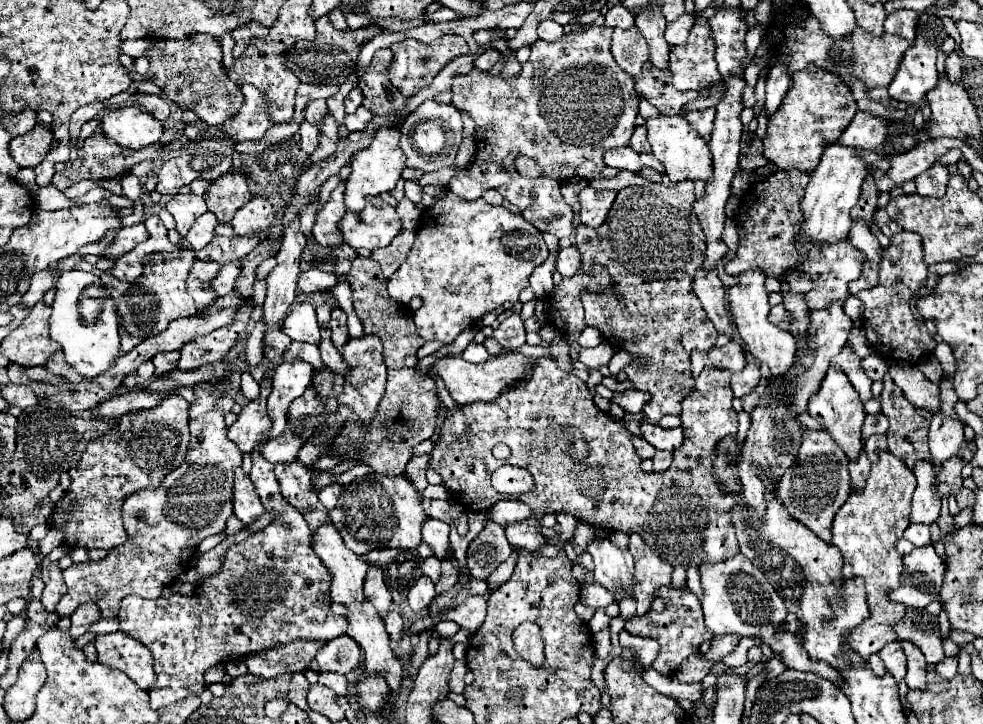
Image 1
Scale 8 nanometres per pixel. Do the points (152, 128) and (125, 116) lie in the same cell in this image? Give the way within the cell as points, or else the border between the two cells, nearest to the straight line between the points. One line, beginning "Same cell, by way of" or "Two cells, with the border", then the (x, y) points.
Same cell, by way of (139, 122)

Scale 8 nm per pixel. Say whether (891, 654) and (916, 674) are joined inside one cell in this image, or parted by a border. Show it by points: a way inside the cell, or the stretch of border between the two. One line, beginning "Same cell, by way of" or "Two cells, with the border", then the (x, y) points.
Two cells, with the border (899, 640), (901, 648), (904, 650), (904, 653), (907, 657), (907, 673), (905, 676), (905, 680)

